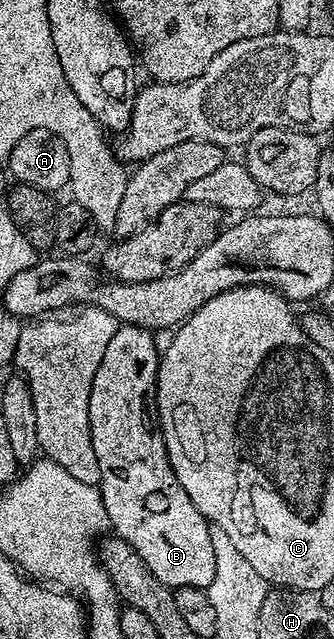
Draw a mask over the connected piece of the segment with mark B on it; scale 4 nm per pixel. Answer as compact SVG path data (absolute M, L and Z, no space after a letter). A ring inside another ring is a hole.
M118 326L115 337L111 337L106 351L103 352L103 361L99 361L99 370L95 372L95 381L91 385L91 401L89 402L89 424L91 425L91 445L95 449L95 461L99 461L101 496L103 497L103 505L107 509L112 534L116 538L127 541L127 545L131 545L131 549L135 549L135 553L139 553L139 557L143 557L143 565L147 565L147 569L151 569L151 573L155 577L159 577L159 581L163 581L163 585L174 589L179 587L204 587L207 589L215 577L215 549L211 549L210 522L203 517L203 513L199 513L195 509L191 497L187 497L183 485L179 485L179 481L171 469L171 461L167 457L167 449L157 421L159 346L157 347L157 343L153 339L156 339L154 332L148 331L145 327Z

